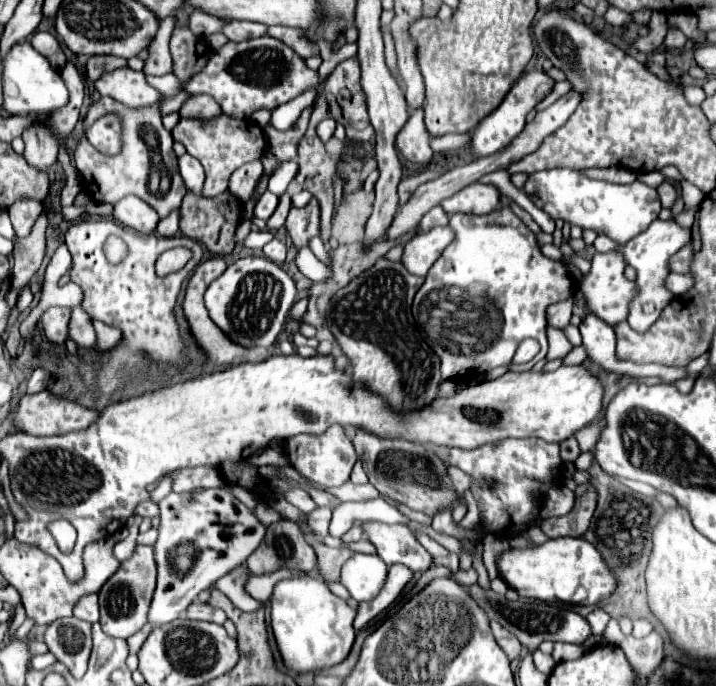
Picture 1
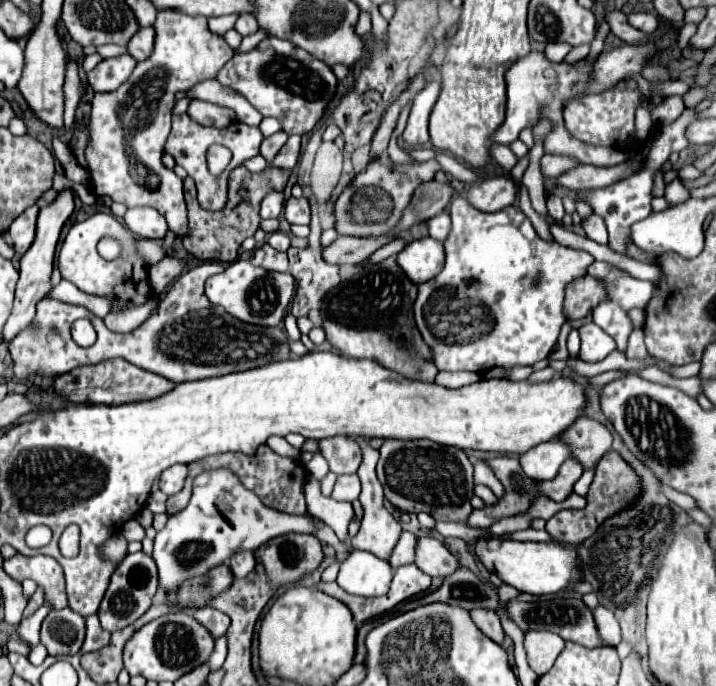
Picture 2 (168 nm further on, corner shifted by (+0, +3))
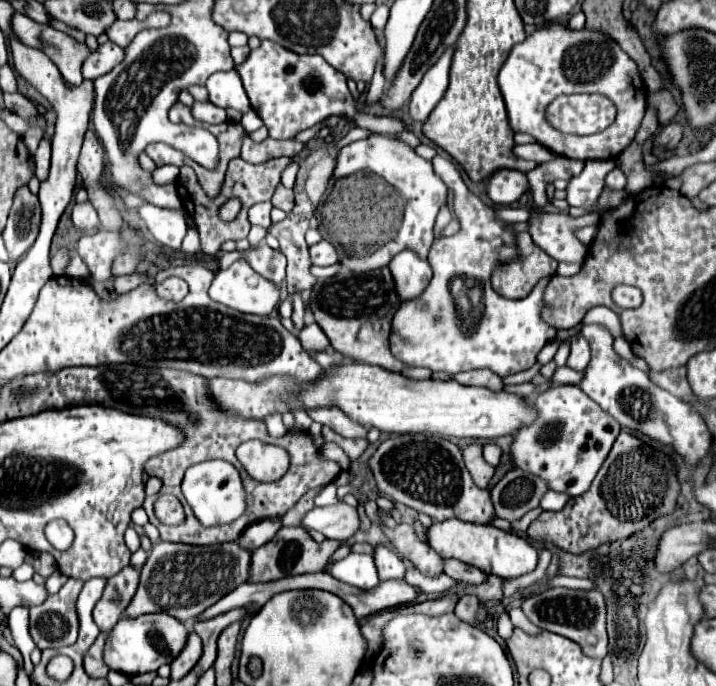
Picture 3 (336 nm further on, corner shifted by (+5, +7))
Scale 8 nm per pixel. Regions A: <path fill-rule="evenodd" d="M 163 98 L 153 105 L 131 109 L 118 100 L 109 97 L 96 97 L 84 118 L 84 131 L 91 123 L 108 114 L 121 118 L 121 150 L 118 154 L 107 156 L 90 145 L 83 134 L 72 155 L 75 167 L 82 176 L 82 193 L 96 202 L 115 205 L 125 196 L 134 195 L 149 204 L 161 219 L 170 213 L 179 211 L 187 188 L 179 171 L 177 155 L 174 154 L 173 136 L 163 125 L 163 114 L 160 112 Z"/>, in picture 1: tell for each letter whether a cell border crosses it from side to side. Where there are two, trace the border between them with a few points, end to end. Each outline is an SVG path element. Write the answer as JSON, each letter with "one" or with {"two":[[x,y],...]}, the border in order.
{"A":"one"}

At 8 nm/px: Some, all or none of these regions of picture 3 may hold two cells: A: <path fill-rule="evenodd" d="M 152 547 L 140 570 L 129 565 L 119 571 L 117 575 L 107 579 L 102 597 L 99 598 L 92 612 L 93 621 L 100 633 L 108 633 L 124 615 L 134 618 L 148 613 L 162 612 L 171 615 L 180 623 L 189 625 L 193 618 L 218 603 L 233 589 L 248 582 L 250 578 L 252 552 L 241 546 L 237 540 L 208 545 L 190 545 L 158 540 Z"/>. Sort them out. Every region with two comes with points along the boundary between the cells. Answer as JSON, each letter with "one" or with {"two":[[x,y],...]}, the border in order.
{"A":{"two":[[140,570],[136,590],[125,607],[125,614]]}}

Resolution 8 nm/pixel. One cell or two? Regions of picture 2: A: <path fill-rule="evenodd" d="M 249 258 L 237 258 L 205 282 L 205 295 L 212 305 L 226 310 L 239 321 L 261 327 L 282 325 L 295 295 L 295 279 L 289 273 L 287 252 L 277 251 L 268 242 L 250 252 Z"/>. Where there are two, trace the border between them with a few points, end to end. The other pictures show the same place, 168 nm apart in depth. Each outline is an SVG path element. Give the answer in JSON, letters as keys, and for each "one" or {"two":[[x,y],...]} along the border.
{"A":{"two":[[248,258],[258,266],[288,272]]}}

